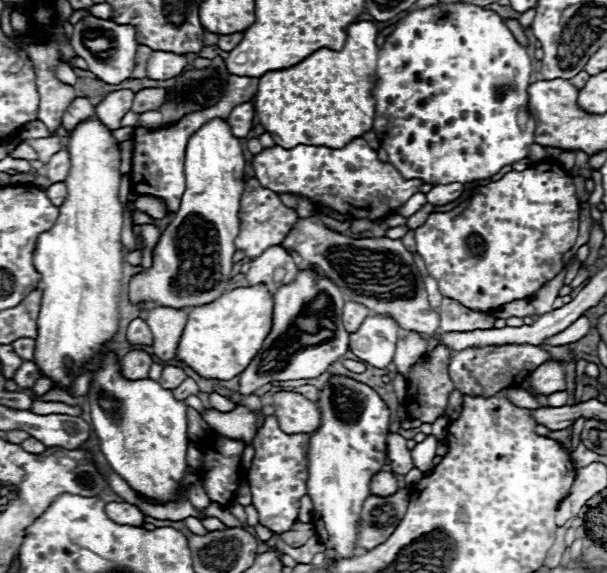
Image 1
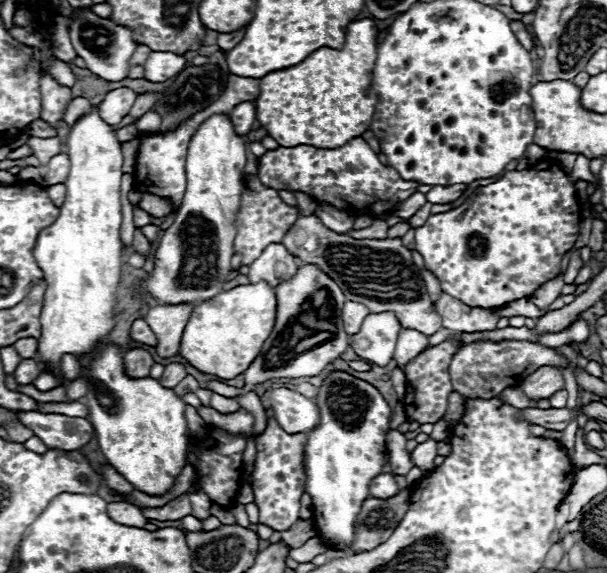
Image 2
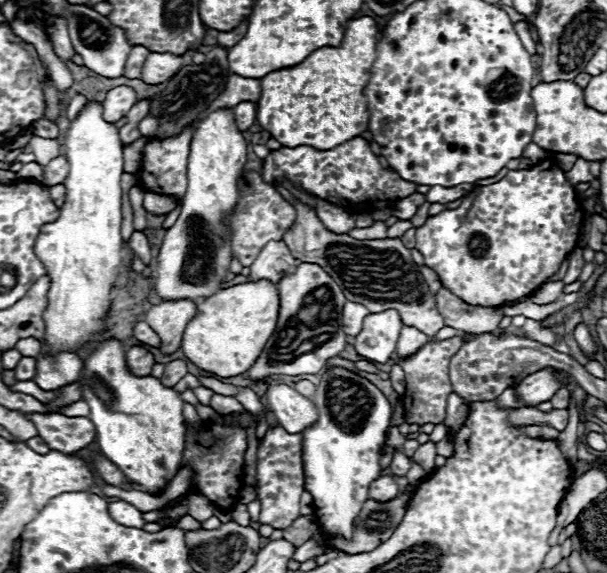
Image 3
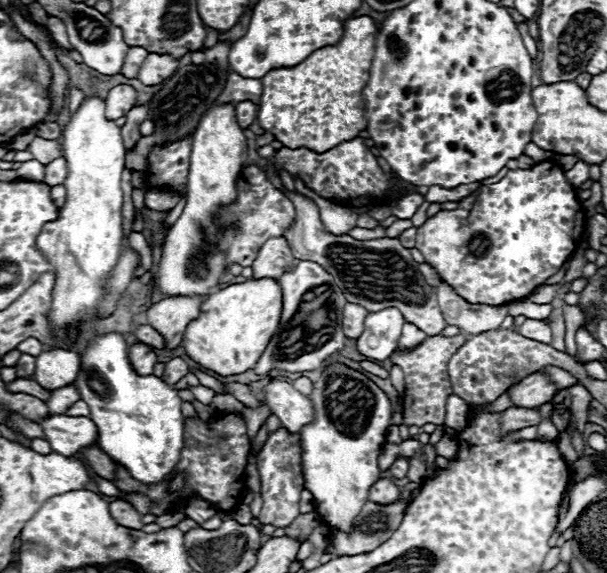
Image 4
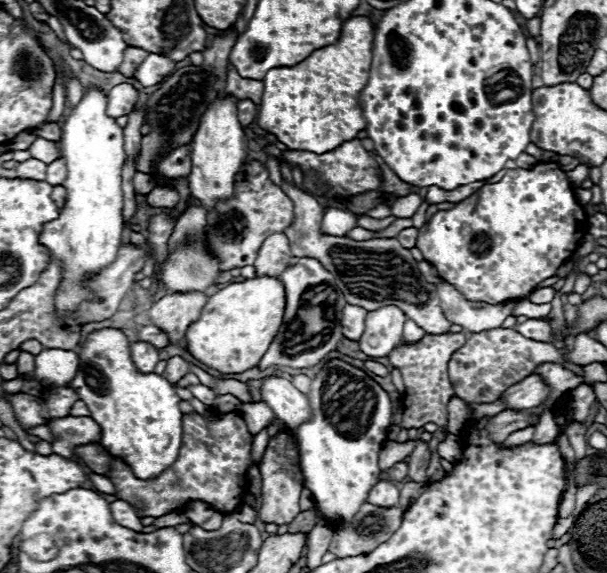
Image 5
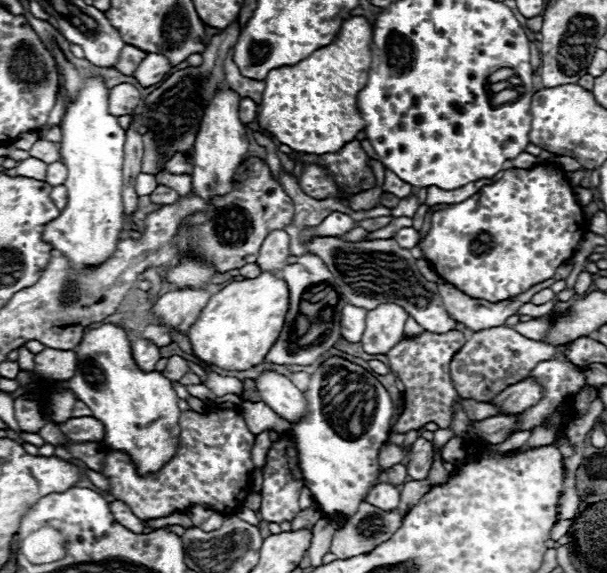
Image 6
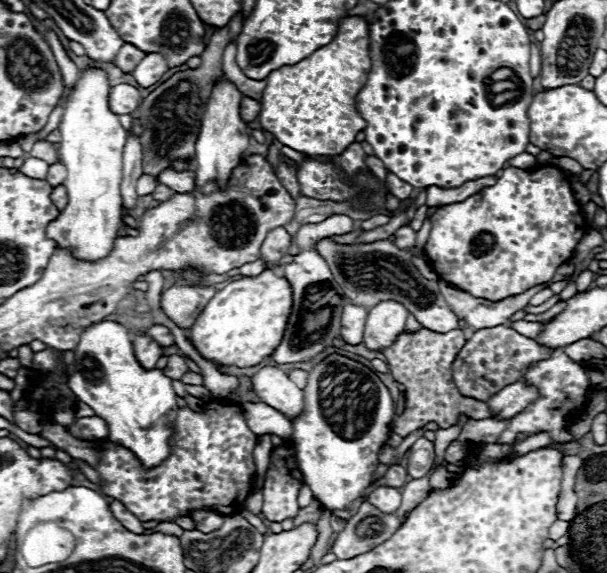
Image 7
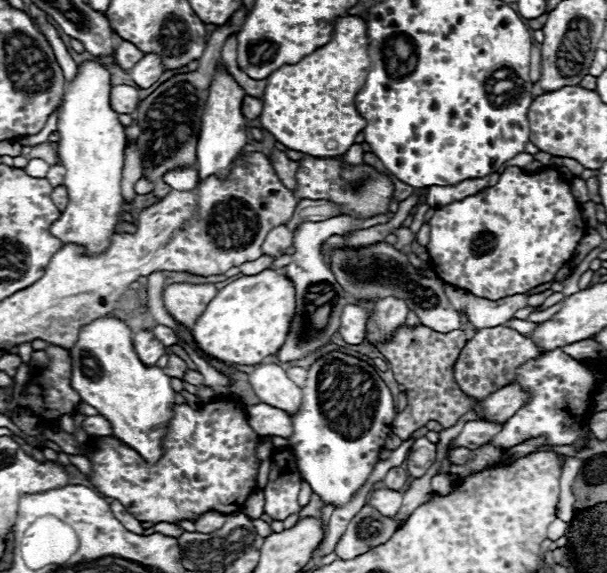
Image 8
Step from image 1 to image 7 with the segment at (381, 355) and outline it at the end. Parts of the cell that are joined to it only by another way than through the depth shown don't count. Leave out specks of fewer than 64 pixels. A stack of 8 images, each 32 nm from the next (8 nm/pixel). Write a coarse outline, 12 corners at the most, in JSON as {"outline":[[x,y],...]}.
{"outline":[[398,302],[368,310],[364,346],[390,348],[402,334],[408,310]]}

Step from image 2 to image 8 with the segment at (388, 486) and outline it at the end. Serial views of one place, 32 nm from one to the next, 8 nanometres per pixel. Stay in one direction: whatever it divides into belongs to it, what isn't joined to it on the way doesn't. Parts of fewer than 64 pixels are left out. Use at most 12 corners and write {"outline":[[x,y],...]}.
{"outline":[[378,488],[368,504],[380,514],[394,516],[402,504],[402,492]]}

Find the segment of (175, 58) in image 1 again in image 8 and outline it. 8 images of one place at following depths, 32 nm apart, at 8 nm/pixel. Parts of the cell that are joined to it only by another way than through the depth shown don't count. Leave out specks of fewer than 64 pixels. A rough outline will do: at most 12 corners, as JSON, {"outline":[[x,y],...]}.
{"outline":[[146,54],[128,74],[140,88],[166,72],[158,54]]}

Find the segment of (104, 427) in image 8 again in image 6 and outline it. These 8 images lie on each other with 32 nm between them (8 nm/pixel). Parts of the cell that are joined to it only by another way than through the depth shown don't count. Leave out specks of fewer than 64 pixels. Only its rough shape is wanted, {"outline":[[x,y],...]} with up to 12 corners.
{"outline":[[92,416],[70,418],[58,428],[70,442],[100,442],[104,426]]}

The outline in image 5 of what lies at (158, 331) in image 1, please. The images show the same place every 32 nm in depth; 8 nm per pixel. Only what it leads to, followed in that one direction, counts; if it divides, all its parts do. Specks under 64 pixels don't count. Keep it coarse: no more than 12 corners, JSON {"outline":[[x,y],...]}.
{"outline":[[202,292],[166,294],[148,310],[170,344],[200,316]]}

